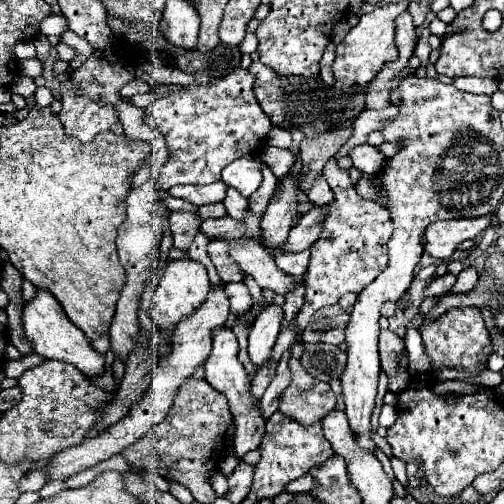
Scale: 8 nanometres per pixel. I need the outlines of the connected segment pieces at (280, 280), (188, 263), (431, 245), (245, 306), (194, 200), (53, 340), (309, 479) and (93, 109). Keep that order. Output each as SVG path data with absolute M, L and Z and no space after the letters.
M240 237L222 241L228 243L228 255L238 263L238 267L252 275L262 289L272 289L278 295L286 295L294 287L296 277L282 273L258 239Z
M194 259L170 261L166 265L164 279L160 281L160 287L156 289L154 307L148 311L154 326L162 329L162 327L168 327L168 325L176 325L184 317L188 317L206 299L208 289L210 289L208 273L206 273L206 267L200 261L194 261Z
M492 215L476 217L476 219L450 219L450 221L430 223L424 231L426 237L424 251L436 259L448 259L462 241L474 239L480 231L484 231L490 225L490 221Z
M242 281L240 283L228 283L224 289L226 289L228 297L230 297L230 309L232 309L234 315L242 315L254 305L252 295L250 295L248 287Z
M216 181L212 185L176 185L170 189L172 197L178 199L186 199L192 205L206 205L206 203L216 203L216 201L224 201L226 195L226 183L224 181Z
M36 289L36 295L24 303L22 309L22 329L32 349L44 359L58 359L78 367L86 377L100 375L104 371L104 357L92 349L86 335L66 317L60 303L46 289Z
M307 474L287 484L283 492L287 493L309 492L315 487L317 487L316 481L310 474Z
M66 81L60 89L60 121L64 131L70 137L78 137L80 141L92 141L92 137L100 131L108 131L112 123L118 121L118 115L112 107L102 107L100 103L76 95L70 81Z

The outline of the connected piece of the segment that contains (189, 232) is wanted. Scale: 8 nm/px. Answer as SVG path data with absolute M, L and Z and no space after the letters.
M170 213L168 225L174 239L174 247L186 251L200 229L200 217L198 213Z

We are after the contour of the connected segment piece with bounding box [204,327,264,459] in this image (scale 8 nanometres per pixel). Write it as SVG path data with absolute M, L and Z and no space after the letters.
M220 327L212 333L212 351L210 357L204 363L204 377L206 381L220 393L226 395L230 403L230 411L236 421L236 431L234 431L234 455L236 459L242 459L248 451L258 449L262 437L264 437L264 419L260 417L258 405L252 403L250 399L250 381L246 377L244 367L238 361L238 341L236 335L228 327Z

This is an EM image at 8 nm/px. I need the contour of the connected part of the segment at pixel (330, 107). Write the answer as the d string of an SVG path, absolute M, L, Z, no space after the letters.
M408 1L394 3L394 5L378 5L372 13L362 15L358 25L352 27L344 41L336 45L336 59L332 65L334 71L334 85L326 85L322 79L304 79L300 75L282 77L276 75L270 67L262 65L260 61L250 65L252 75L256 77L254 93L256 99L266 113L266 117L272 121L272 125L278 125L280 129L292 131L300 129L304 137L322 135L326 131L338 129L344 123L352 123L362 111L364 111L364 97L366 87L372 79L376 79L378 71L390 63L396 61L398 49L394 45L394 19L406 11Z

